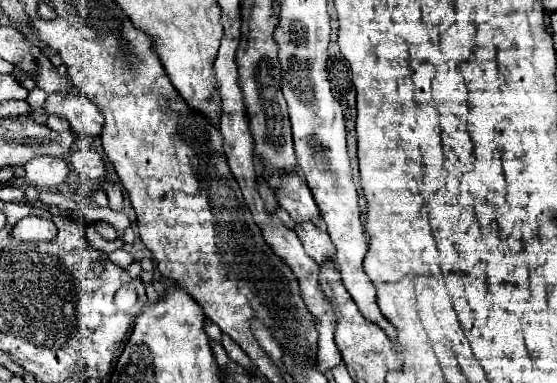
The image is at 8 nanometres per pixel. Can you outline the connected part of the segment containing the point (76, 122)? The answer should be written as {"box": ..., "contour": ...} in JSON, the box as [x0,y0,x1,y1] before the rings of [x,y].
{"box":[44,89,104,137],"contour":[[[74,89],[72,93],[52,93],[46,99],[44,111],[48,115],[60,115],[68,119],[78,135],[86,135],[86,137],[102,135],[104,115],[78,89]]]}

